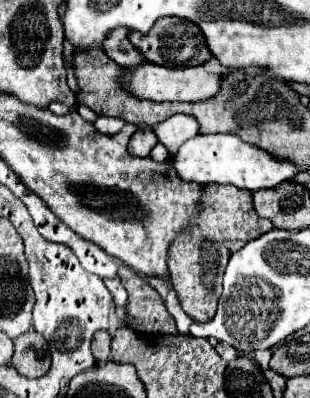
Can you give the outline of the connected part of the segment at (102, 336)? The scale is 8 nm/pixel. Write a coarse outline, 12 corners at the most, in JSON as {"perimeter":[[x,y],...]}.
{"perimeter":[[95,332],[91,350],[97,362],[107,362],[111,336]]}

